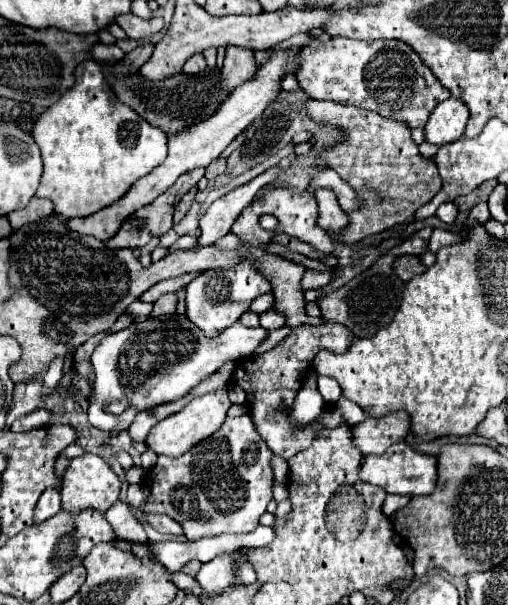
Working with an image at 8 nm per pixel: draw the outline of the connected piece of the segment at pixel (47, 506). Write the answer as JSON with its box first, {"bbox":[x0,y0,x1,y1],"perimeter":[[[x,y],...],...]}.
{"bbox":[33,489,61,523],"perimeter":[[[45,489],[45,493],[37,501],[33,521],[43,523],[45,519],[53,517],[59,511],[61,511],[61,495],[59,495],[59,491],[57,489]]]}

